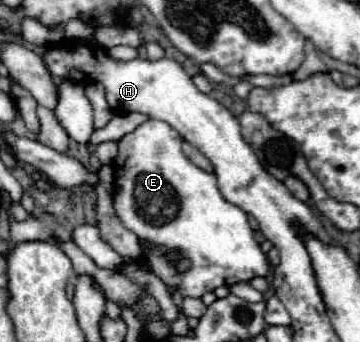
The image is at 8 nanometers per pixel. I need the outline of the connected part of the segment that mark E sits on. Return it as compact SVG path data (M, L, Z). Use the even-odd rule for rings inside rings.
M149 119L139 125L135 131L119 139L119 155L113 163L115 171L115 191L113 203L119 221L133 231L139 241L147 241L145 253L151 271L161 277L169 287L179 289L183 297L203 297L207 291L213 291L221 285L231 287L239 281L251 281L253 277L265 277L269 271L267 255L261 251L259 243L253 239L253 229L249 227L247 213L237 205L225 201L217 187L215 173L205 173L197 169L181 151L181 135L163 121ZM173 253L181 253L189 261L185 273L177 273L177 267L171 259Z

